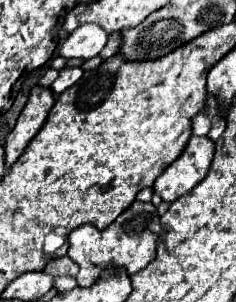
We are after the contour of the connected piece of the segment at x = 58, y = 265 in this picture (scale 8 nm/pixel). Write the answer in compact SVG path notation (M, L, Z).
M58 257L54 261L50 261L44 271L52 277L58 277L58 275L70 275L70 277L76 277L78 275L78 267L76 263L70 259L70 257Z

